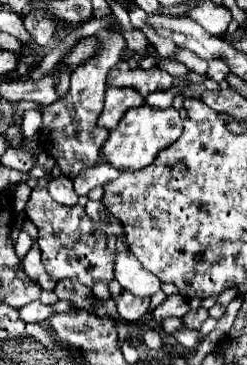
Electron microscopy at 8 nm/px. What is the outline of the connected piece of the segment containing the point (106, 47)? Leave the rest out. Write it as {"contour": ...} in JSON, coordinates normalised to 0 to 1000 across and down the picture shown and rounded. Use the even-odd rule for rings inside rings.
{"contour":[[[470,74],[405,79],[381,101],[397,107],[397,140],[291,195],[283,249],[251,271],[178,293],[170,370],[194,392],[219,392],[219,436],[275,485],[308,485],[332,463],[389,452],[405,436],[405,397],[429,386],[437,353],[397,348],[389,326],[421,293],[421,255],[437,238],[429,211],[510,134],[510,112]]]}

